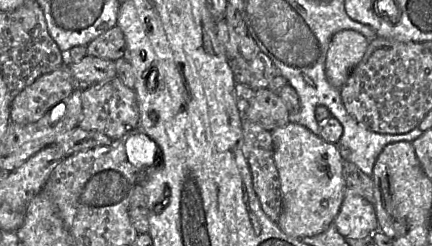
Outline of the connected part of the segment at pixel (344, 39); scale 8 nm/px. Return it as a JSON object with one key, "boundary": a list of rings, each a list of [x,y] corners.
{"boundary":[[[346,29],[331,38],[325,61],[325,74],[329,83],[340,89],[352,70],[363,58],[369,40],[358,31]]]}

